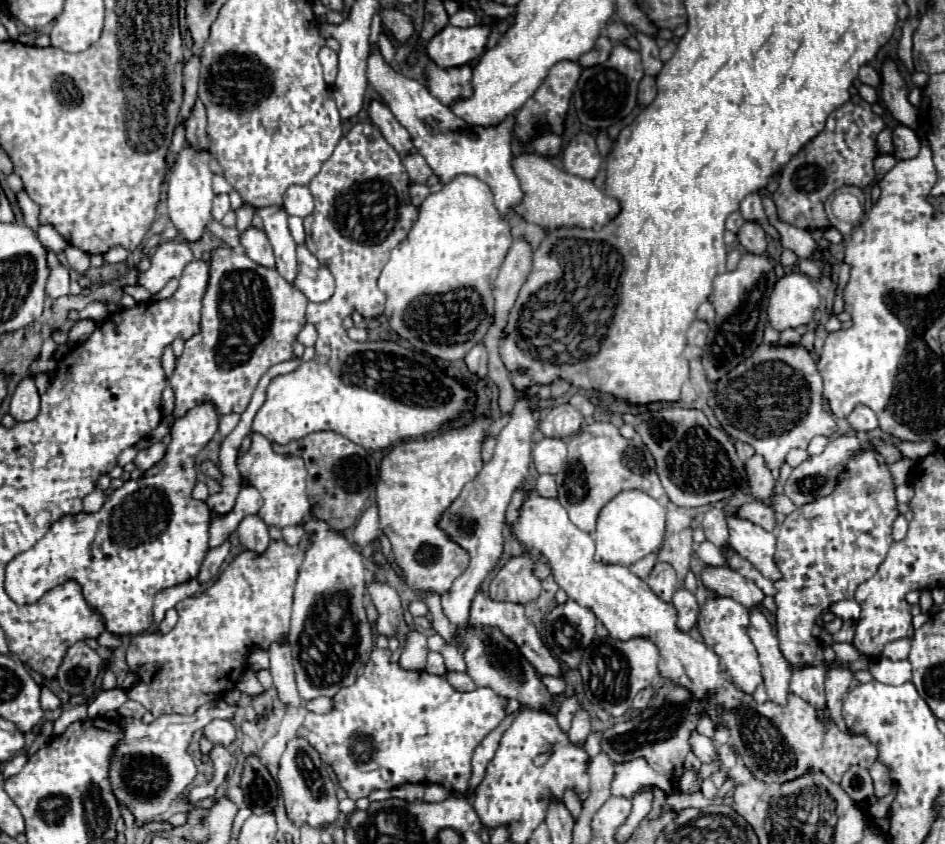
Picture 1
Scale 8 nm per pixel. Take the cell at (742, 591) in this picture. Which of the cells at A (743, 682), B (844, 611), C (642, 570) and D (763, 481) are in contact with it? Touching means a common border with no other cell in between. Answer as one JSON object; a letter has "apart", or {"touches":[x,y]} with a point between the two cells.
{"A":{"touches":[734,599]},"B":"apart","C":"apart","D":"apart"}

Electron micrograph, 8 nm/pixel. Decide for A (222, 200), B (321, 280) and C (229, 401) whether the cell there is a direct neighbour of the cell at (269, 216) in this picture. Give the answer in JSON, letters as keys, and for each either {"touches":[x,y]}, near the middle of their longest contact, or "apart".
{"A":"apart","B":{"touches":[296,263]},"C":{"touches":[282,275]}}

